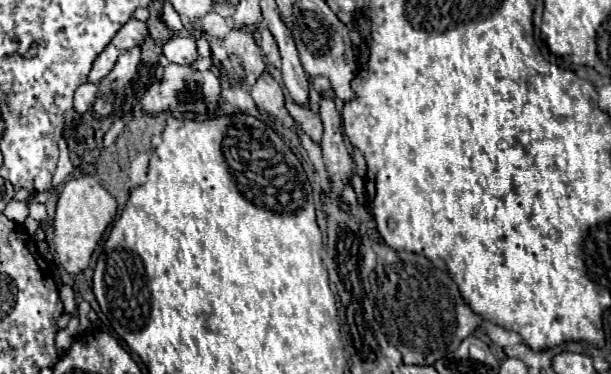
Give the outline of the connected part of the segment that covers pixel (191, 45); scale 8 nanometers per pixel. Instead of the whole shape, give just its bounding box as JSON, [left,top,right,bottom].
[164,37,198,65]

